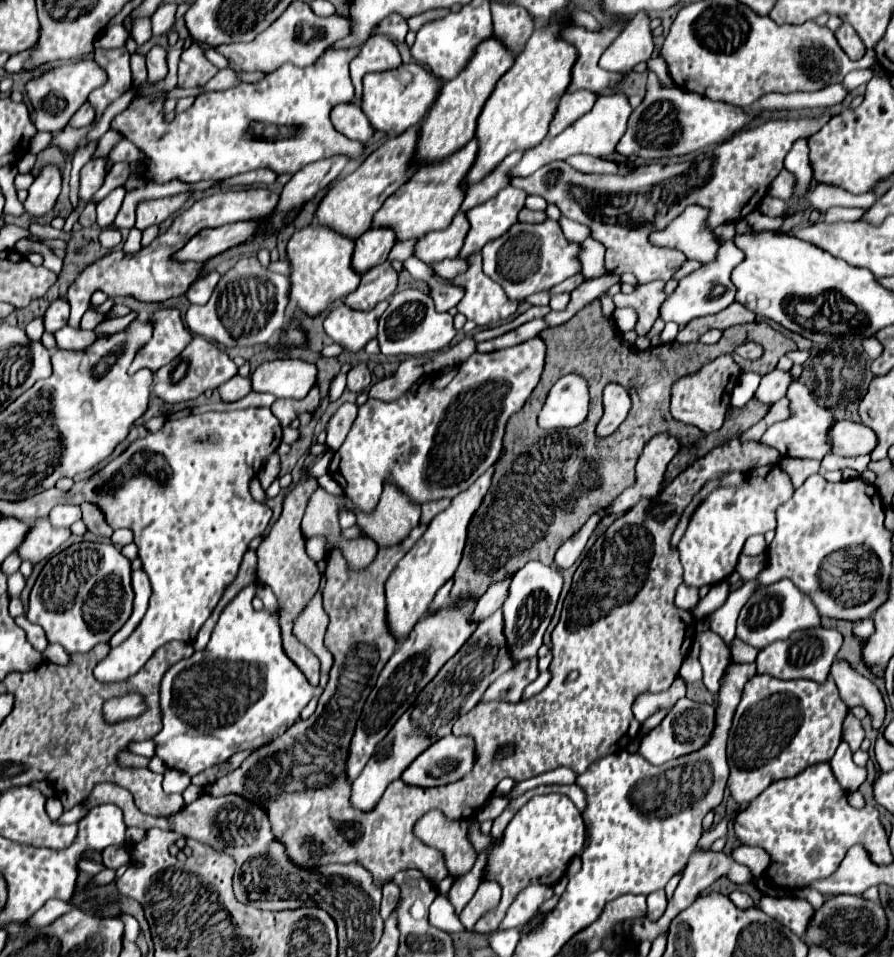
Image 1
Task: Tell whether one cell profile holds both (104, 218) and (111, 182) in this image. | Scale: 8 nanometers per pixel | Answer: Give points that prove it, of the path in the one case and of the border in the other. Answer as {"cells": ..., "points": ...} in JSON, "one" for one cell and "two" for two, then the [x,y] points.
{"cells":"two","points":[[96,204],[101,199],[104,199],[111,191],[113,191],[113,189],[116,189],[120,186],[124,186]]}

